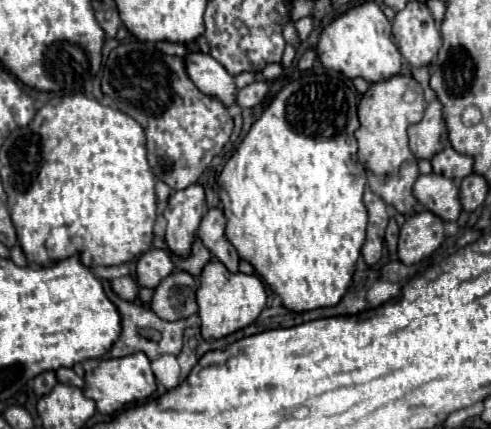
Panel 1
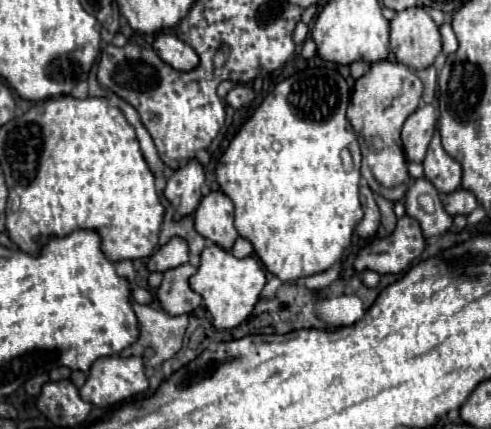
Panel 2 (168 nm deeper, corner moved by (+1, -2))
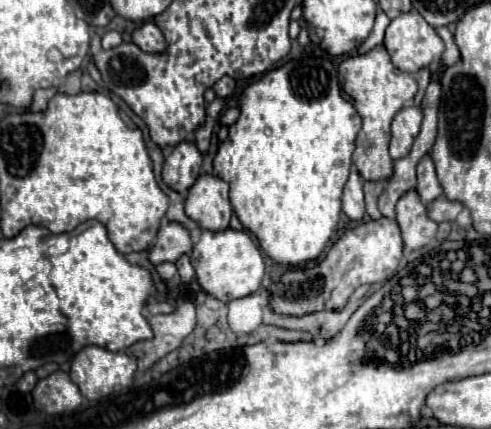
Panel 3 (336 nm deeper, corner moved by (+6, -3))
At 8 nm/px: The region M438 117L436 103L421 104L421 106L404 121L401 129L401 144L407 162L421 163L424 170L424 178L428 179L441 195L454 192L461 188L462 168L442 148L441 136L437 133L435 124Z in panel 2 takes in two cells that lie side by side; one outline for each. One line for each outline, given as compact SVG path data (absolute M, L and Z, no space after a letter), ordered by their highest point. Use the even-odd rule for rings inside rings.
M436 103L433 104L421 104L421 106L404 121L404 125L401 129L401 144L403 145L403 151L407 162L423 163L429 143L432 137L437 133L437 126L435 124L438 117L438 107Z
M438 133L432 137L424 162L421 164L424 178L436 187L439 194L447 195L461 188L462 168L444 151Z

